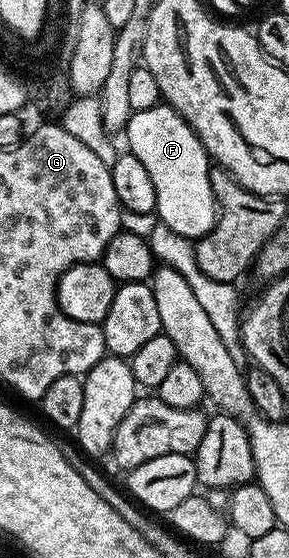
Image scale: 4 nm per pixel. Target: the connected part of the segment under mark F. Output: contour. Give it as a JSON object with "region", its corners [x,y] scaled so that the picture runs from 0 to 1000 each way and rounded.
{"region":[[[567,183],[460,201],[429,226],[443,271],[495,290],[536,332],[540,392],[678,434],[751,403],[751,357],[730,341],[730,289],[702,254],[651,219]]]}

